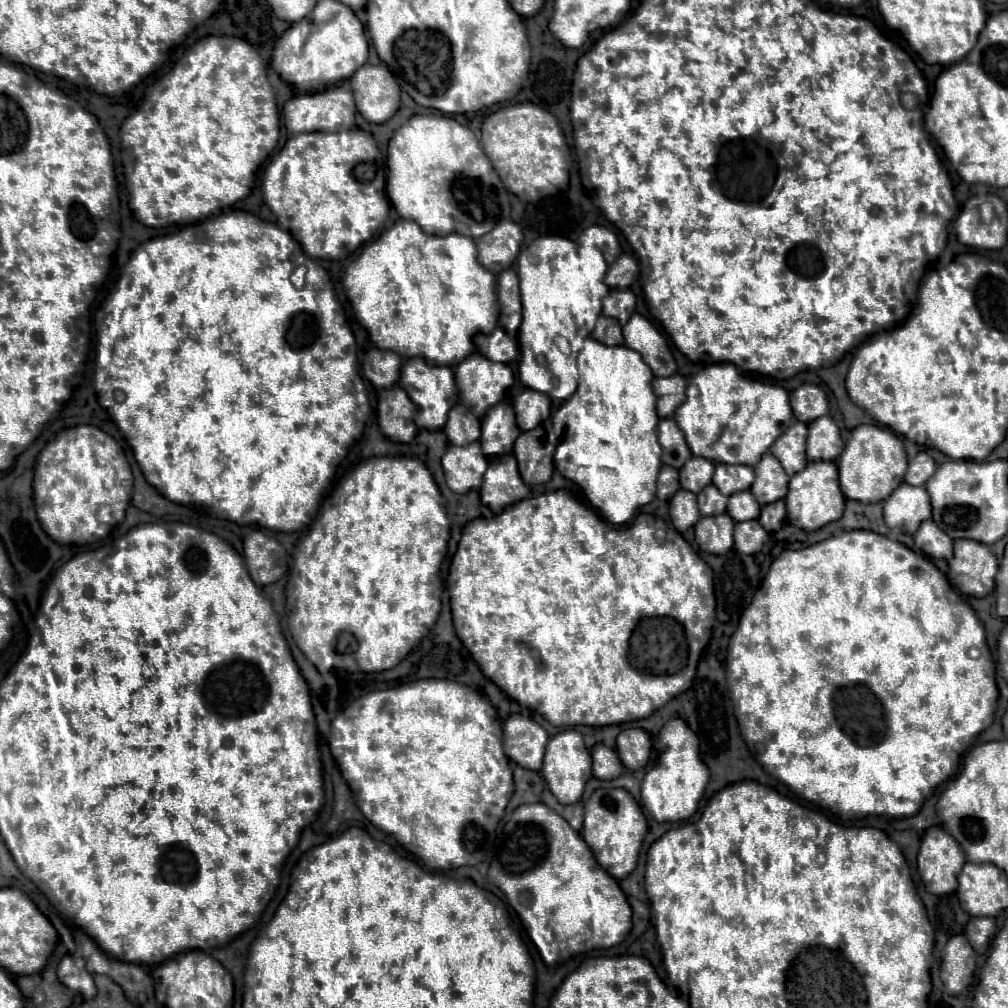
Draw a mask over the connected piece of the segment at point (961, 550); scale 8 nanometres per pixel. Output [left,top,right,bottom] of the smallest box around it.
[947,538,998,598]

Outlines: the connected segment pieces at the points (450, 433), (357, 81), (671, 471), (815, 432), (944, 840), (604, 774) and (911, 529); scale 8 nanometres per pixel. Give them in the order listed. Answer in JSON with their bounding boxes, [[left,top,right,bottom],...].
[[444,406,480,446],[348,64,400,124],[658,466,680,500],[808,416,844,460],[918,826,964,896],[592,744,624,780],[884,484,932,534]]

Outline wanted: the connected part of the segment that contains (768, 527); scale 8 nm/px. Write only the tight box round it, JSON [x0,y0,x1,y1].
[758,500,786,532]

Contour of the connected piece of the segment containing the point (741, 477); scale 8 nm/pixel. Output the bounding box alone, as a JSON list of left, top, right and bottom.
[714,464,752,494]

